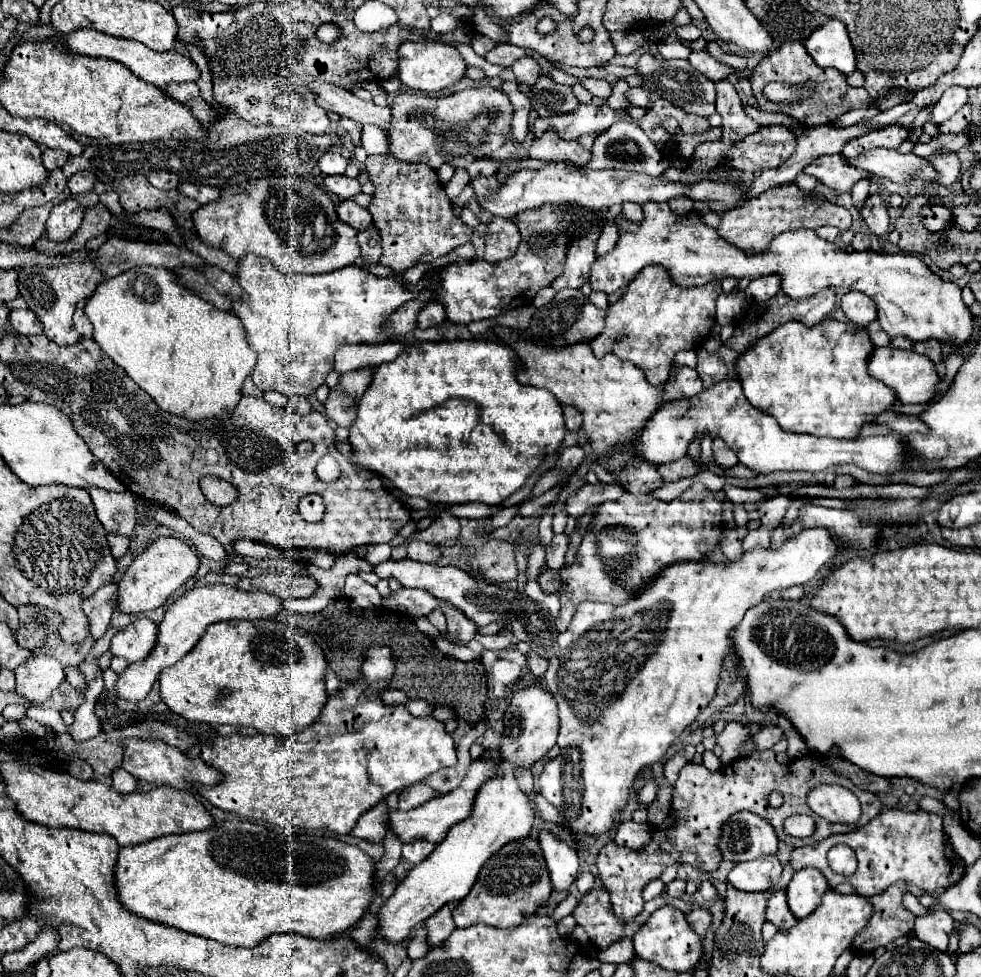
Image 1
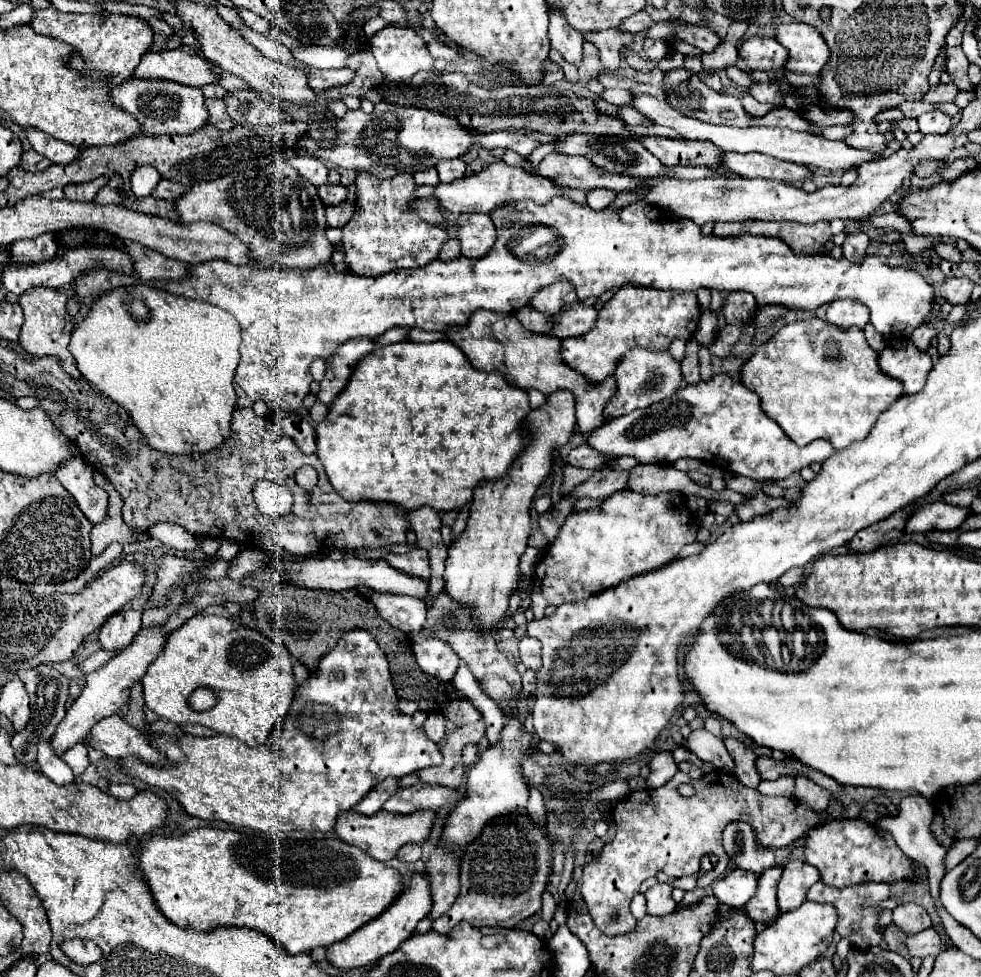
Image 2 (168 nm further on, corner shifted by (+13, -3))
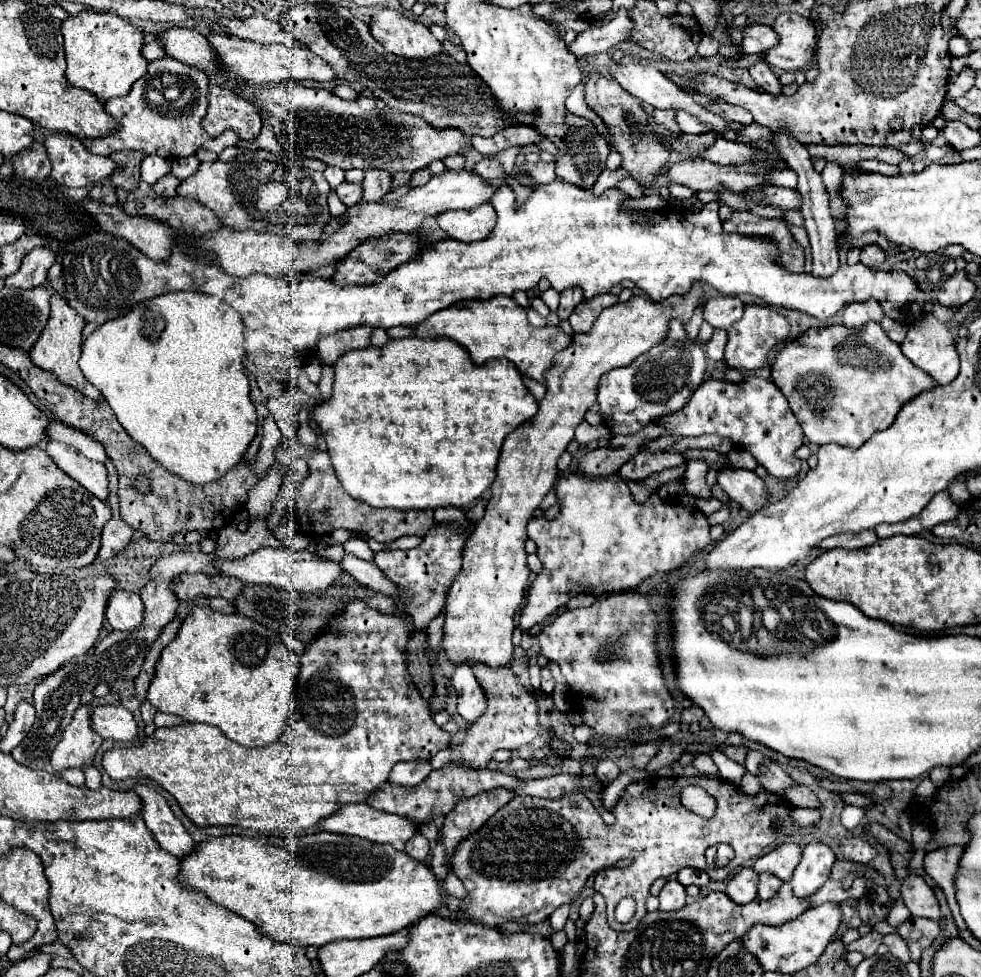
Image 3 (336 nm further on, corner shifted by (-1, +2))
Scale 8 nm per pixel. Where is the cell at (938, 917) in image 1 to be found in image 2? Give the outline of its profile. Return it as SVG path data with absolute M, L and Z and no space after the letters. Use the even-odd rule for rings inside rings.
M899 903L893 909L893 923L899 925L905 933L915 935L915 933L931 927L931 917L917 903Z

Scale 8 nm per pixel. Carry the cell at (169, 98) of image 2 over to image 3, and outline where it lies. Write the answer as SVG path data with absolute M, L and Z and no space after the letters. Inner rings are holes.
M167 56L161 60L153 60L153 62L149 62L147 74L143 78L139 78L135 82L135 86L131 86L127 96L111 98L111 102L105 102L105 110L119 122L119 130L105 138L87 138L85 146L93 154L101 154L101 156L109 156L117 150L141 150L145 154L157 154L157 156L163 156L169 160L171 158L187 158L187 156L195 154L195 150L199 146L205 146L207 150L211 150L215 154L219 154L221 150L225 150L229 146L237 146L241 142L241 138L235 138L235 140L209 138L209 134L203 130L201 122L209 108L207 92L209 92L209 78L207 78L207 74L203 74L203 70L195 70L193 66L183 66L175 58L167 58Z

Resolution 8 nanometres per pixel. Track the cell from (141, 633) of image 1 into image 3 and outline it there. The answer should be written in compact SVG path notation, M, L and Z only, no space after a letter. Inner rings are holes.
M115 590L107 604L107 622L113 630L135 632L143 622L143 602L139 594L127 590Z

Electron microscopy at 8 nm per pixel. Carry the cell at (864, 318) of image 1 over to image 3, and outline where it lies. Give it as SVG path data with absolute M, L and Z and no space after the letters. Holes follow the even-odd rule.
M865 300L865 302L851 302L843 310L843 326L847 328L859 328L865 326L867 322L881 322L883 318L883 308L875 300Z

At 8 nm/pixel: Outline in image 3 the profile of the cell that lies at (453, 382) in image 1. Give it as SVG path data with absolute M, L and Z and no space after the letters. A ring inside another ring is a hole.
M403 338L403 340L391 340L385 346L369 346L363 350L351 350L343 354L335 364L335 384L333 384L333 396L329 402L323 402L315 406L315 420L327 440L327 454L331 456L333 468L337 478L341 480L343 488L357 500L367 502L373 508L397 508L397 510L411 510L411 508L441 508L441 506L455 506L463 508L469 506L473 500L477 500L495 480L495 466L497 458L503 446L503 440L523 422L533 418L537 414L537 400L527 390L523 376L519 370L515 370L513 362L507 362L505 358L489 360L485 364L475 364L469 358L469 352L449 338Z

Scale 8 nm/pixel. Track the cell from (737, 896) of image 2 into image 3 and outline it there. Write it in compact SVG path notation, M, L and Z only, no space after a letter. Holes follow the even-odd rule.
M743 868L729 880L725 892L733 902L747 904L757 898L757 884L759 884L759 874L753 868Z

